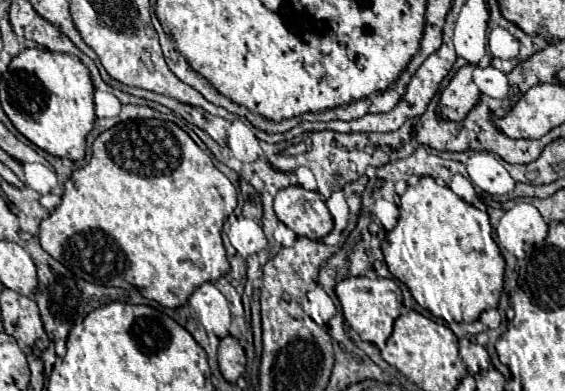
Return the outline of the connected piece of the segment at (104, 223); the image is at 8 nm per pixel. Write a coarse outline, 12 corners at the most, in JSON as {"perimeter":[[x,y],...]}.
{"perimeter":[[174,122],[102,132],[40,224],[76,276],[178,308],[236,188]]}

